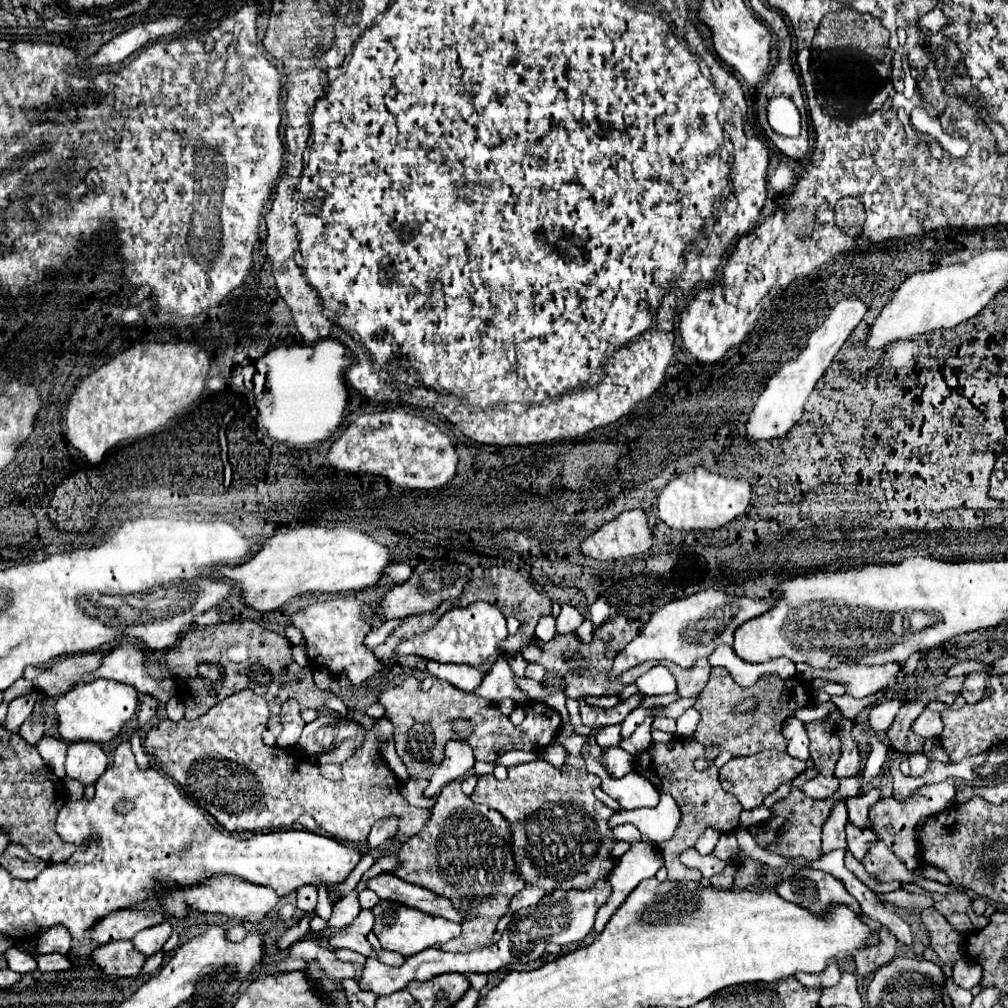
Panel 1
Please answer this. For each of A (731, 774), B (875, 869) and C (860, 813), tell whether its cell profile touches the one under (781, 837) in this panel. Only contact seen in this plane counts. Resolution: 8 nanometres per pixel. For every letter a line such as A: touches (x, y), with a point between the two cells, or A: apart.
A: touches (798, 774)
B: apart
C: touches (856, 794)

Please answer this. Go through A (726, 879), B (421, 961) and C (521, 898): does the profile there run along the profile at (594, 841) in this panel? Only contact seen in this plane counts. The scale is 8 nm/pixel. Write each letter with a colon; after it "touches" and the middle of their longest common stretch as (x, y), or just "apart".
A: apart
B: touches (577, 887)
C: touches (538, 886)

